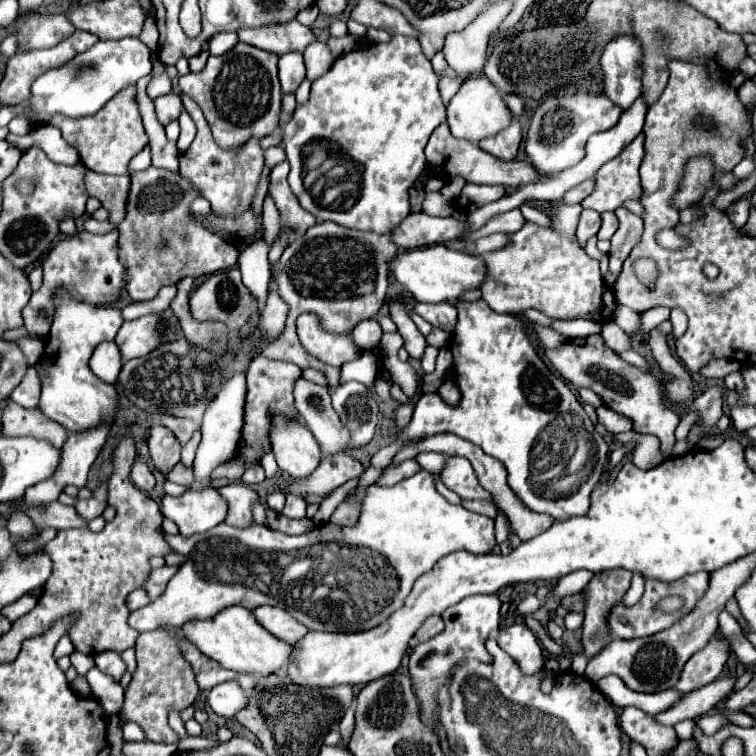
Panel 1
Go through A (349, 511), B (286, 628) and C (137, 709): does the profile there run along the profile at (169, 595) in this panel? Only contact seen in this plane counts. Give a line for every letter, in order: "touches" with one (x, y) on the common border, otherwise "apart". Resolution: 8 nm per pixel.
A: touches (348, 524)
B: touches (286, 611)
C: touches (150, 630)

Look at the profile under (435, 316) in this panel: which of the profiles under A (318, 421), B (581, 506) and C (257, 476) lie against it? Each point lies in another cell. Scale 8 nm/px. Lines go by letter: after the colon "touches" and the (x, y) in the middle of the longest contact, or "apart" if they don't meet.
A: apart
B: touches (455, 317)
C: apart

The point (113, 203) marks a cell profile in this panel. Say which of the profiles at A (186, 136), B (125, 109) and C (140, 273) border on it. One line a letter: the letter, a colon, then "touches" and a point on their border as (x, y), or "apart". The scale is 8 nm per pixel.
A: apart
B: touches (105, 173)
C: touches (126, 201)

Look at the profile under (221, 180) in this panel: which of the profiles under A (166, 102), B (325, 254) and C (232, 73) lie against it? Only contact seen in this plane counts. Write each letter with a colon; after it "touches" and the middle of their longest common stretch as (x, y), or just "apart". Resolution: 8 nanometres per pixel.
A: touches (180, 99)
B: apart
C: touches (210, 128)

